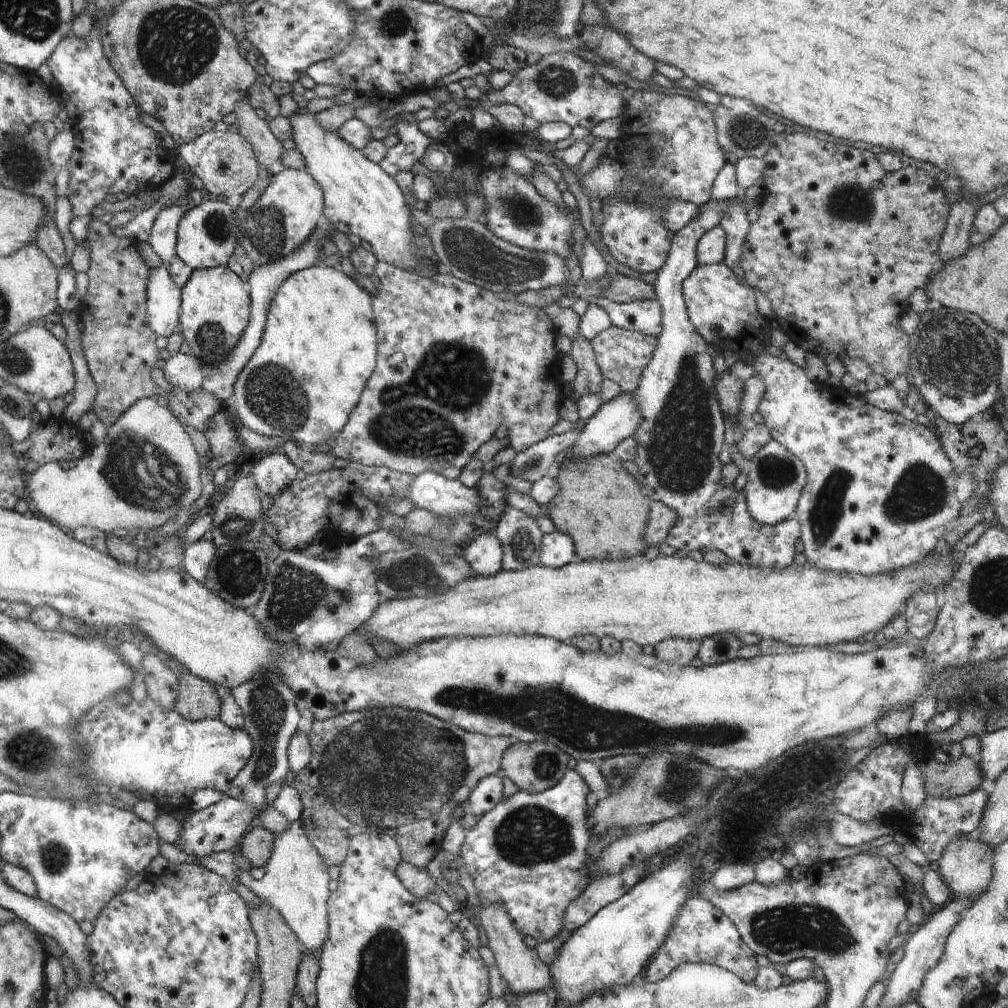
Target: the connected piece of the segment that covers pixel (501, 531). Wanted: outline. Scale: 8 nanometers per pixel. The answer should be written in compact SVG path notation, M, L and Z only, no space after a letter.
M506 506L496 523L494 534L501 542L504 570L521 571L539 564L541 540L545 534L534 517Z

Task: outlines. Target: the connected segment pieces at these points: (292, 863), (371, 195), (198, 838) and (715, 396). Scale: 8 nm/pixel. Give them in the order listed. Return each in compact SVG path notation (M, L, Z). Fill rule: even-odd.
M300 821L291 822L288 830L275 836L270 862L265 864L265 874L260 880L254 879L249 870L244 872L238 869L236 874L237 882L241 882L262 901L272 905L304 946L317 956L327 942L329 933L327 900L331 893L328 889L330 875L326 872L323 857L307 834L304 834L302 827Z
M299 108L289 121L291 138L305 158L305 168L323 189L323 221L338 232L360 236L378 261L415 272L421 261L415 256L409 225L411 213L394 179L379 163L364 156L361 149L348 144L337 131L324 128L309 110L300 111Z
M225 796L202 810L189 812L190 816L183 822L178 847L186 854L197 856L198 859L203 859L212 853L232 852L234 848L238 848L245 833L257 823L259 814L257 808L234 796Z
M708 201L695 219L675 232L666 262L657 272L653 288L661 306L662 330L657 336L652 360L642 371L634 392L643 422L634 436L638 456L633 461L642 475L643 495L668 505L676 513L676 522L665 538L668 546L687 552L721 550L730 562L785 569L794 564L796 542L801 539L800 523L792 517L778 525L760 524L748 512L744 491L738 491L733 484L726 485L722 480L723 465L718 454L727 447L720 394L715 391L717 372L707 342L690 322L682 292L682 283L699 265L697 242L705 232L720 224L729 202ZM730 502L735 502L736 512L718 512Z

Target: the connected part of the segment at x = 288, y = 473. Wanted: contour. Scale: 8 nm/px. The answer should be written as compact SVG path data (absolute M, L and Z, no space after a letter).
M272 453L258 460L251 474L261 495L268 494L274 499L292 484L296 478L296 466L285 454Z

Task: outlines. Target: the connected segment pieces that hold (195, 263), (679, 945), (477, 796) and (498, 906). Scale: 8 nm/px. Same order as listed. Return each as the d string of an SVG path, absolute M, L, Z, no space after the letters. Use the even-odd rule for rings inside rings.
M217 199L203 200L200 205L186 210L177 228L176 252L182 262L193 269L209 269L214 266L226 266L228 258L234 254L236 232L234 232L234 216L228 203Z
M700 896L685 900L663 945L649 961L645 968L645 978L653 983L666 978L679 964L684 963L708 963L719 966L732 972L746 984L754 982L759 969L756 955L742 940L736 925L722 914L719 908Z
M486 775L472 789L466 800L465 819L456 820L467 824L466 820L473 820L492 810L492 807L495 807L503 799L502 789L505 783L506 780L501 779L498 775ZM466 814L468 814L468 818L466 818Z
M494 901L493 903L481 904L479 915L480 922L482 922L486 936L488 936L489 948L494 953L495 962L508 994L516 998L528 991L539 991L546 986L553 986L549 966L540 960L534 947L528 947L522 941L523 934L516 930L515 924L512 924L512 920L510 920L502 903Z

